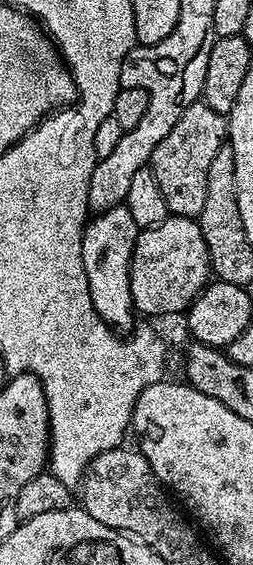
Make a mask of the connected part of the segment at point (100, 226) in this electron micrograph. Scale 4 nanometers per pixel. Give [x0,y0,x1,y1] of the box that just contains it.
[82,205,139,333]

